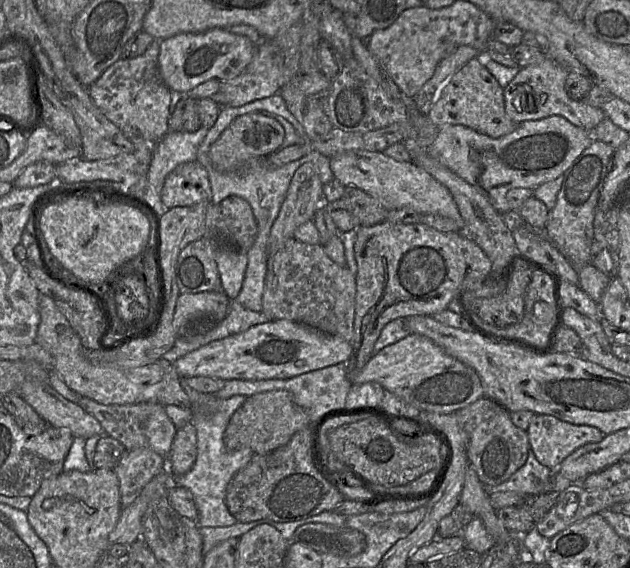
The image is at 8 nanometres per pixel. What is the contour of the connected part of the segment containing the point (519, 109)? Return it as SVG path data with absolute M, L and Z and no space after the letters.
M549 56L541 63L520 68L514 79L504 89L505 111L508 117L516 124L529 120L540 120L550 116L562 116L573 125L586 131L593 131L606 117L602 108L593 107L585 100L571 99L566 90L565 82L568 71Z

